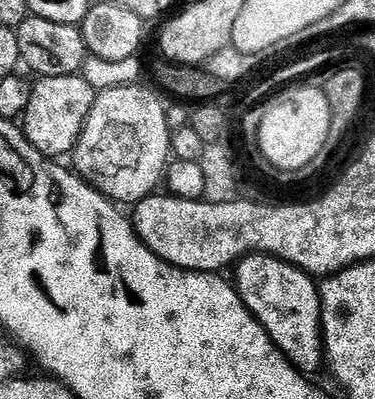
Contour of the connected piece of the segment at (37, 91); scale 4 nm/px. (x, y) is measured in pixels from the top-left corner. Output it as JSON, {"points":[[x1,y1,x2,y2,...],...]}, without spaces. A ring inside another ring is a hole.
{"points":[[71,74,62,77,42,77,34,80,32,86,31,99,27,103,27,111,23,114,25,140,44,157,68,158,85,129,85,121,93,106,95,90,81,75]]}

